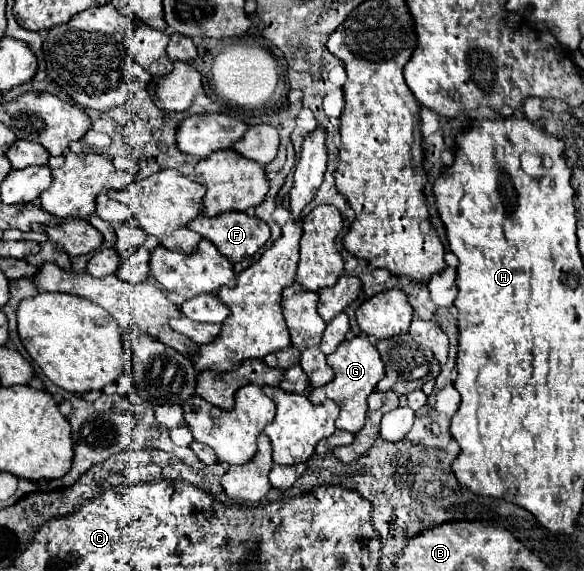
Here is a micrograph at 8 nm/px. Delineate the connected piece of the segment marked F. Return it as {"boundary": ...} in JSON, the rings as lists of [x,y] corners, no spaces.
{"boundary":[[[225,212],[213,218],[201,214],[189,222],[189,228],[211,240],[232,263],[251,258],[269,240],[269,226],[245,212]]]}

